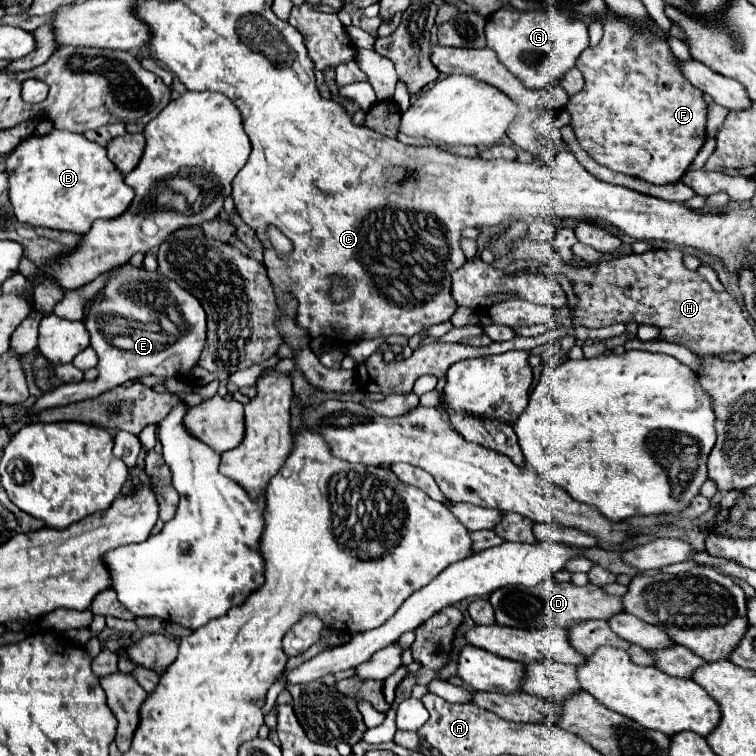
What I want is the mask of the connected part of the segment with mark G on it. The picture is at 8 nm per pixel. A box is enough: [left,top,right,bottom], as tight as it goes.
[486,8,588,90]

